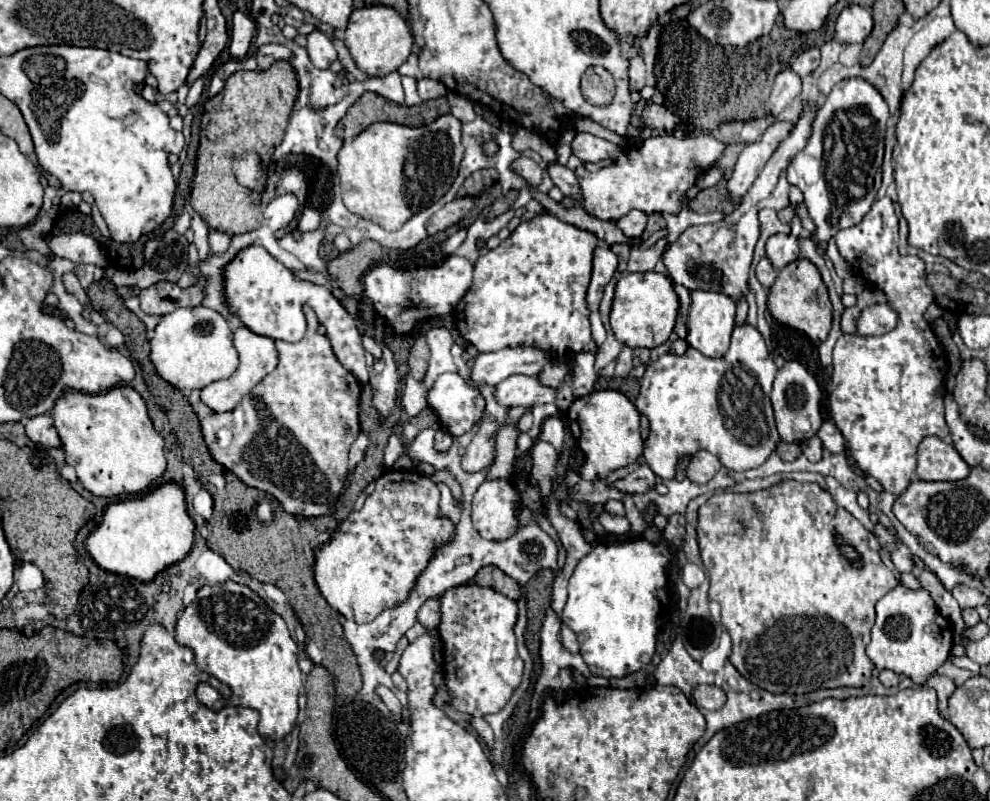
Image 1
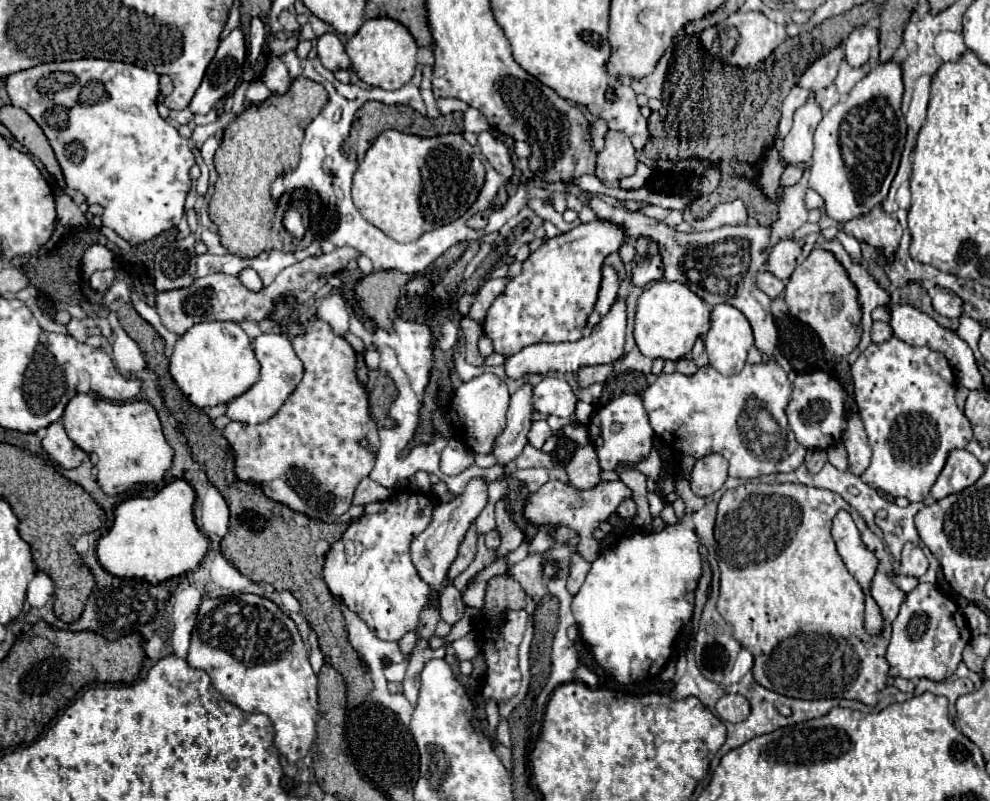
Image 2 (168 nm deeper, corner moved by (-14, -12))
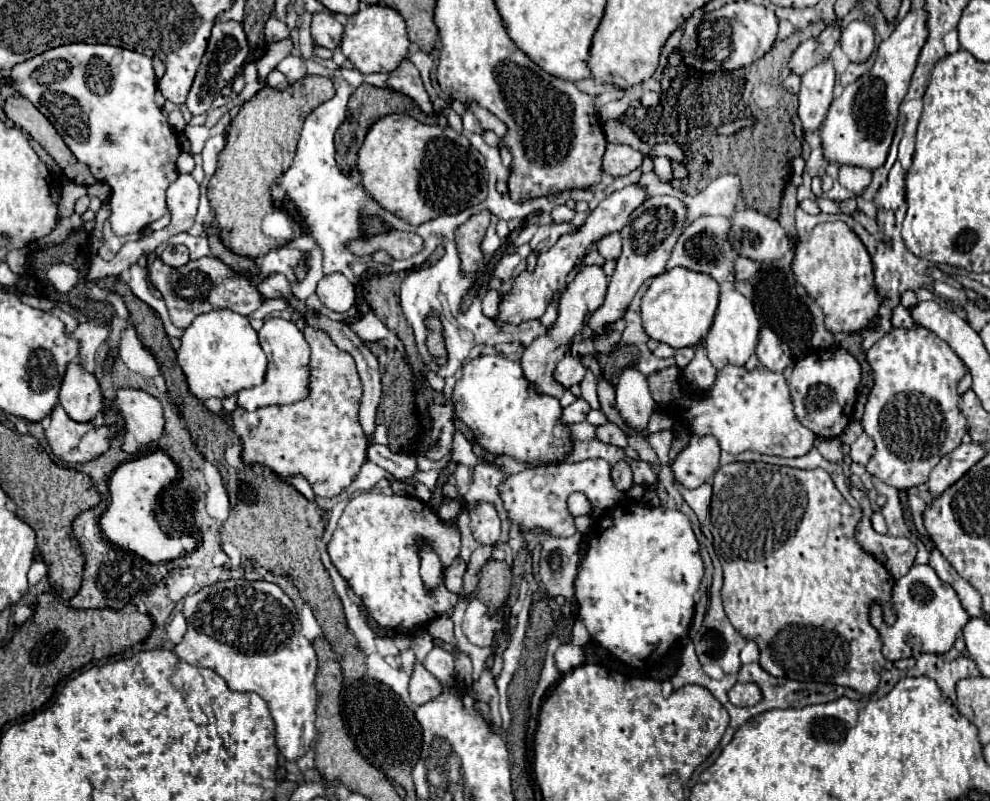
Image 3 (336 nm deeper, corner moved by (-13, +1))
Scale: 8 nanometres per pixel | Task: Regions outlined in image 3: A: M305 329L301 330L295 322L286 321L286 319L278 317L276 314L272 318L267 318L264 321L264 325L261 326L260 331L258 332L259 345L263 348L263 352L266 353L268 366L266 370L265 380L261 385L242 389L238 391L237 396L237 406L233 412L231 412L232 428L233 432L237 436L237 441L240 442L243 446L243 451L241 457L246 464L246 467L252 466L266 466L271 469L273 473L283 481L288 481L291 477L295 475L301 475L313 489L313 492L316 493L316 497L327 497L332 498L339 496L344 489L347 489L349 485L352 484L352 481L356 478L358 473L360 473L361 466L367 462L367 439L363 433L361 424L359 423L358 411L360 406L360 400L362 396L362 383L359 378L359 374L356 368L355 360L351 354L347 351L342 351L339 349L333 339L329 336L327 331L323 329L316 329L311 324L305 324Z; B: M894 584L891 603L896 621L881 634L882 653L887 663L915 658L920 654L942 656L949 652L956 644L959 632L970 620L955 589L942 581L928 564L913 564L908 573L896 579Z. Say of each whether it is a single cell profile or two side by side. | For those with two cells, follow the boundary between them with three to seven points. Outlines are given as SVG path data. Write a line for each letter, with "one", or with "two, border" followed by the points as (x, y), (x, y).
A: two, border (302, 330), (309, 348), (305, 396), (294, 402), (269, 404), (251, 411), (238, 407)
B: one

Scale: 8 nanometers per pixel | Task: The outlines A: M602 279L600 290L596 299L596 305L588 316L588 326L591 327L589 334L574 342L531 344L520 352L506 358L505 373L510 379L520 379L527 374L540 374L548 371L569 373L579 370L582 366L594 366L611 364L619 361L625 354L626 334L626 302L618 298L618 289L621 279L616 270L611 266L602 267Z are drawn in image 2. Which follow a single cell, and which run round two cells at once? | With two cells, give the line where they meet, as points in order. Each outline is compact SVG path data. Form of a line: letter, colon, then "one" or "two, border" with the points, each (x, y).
A: two, border (617, 297), (612, 302), (609, 310), (591, 327)

